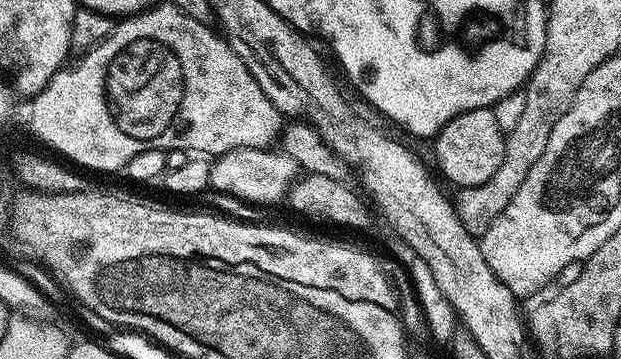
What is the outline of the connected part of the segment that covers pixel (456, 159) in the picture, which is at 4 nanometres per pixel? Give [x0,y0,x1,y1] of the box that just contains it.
[433,108,507,187]

